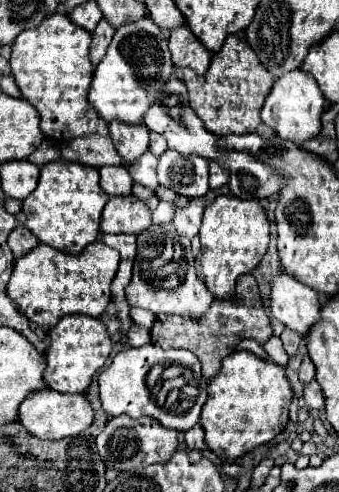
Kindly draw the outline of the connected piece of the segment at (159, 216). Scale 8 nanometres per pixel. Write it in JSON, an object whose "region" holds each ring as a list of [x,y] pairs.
{"region":[[[159,199],[159,205],[157,205],[157,209],[155,209],[155,213],[153,213],[153,221],[155,223],[169,223],[169,221],[173,221],[173,215],[175,215],[175,201],[163,201],[163,199]]]}

